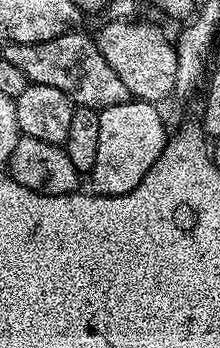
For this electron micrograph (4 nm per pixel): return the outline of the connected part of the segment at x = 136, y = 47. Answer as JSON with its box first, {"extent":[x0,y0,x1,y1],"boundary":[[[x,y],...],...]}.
{"extent":[94,18,178,102],"boundary":[[[133,18],[131,20],[114,20],[109,19],[107,21],[108,25],[105,26],[104,29],[101,30],[100,33],[95,33],[94,39],[96,41],[96,45],[98,46],[98,50],[102,54],[102,58],[106,58],[106,62],[110,62],[110,70],[114,70],[118,74],[118,78],[122,78],[122,84],[126,86],[128,90],[129,97],[135,98],[137,100],[147,100],[149,102],[161,102],[160,100],[164,100],[169,95],[170,97],[175,93],[176,90],[176,75],[178,74],[178,58],[176,57],[176,45],[170,39],[168,40],[168,36],[163,32],[160,28],[155,28],[152,24],[143,24],[140,21],[140,18]]]}

